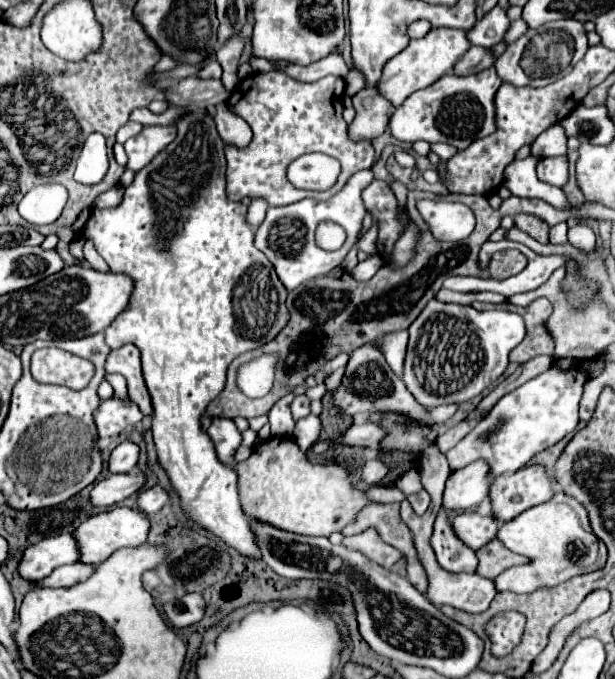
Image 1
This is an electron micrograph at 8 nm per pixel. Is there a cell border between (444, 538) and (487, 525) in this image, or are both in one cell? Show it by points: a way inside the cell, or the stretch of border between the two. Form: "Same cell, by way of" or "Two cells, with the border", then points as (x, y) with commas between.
Two cells, with the border (454, 518), (452, 521), (454, 533), (467, 546), (470, 546), (470, 549), (476, 551)

